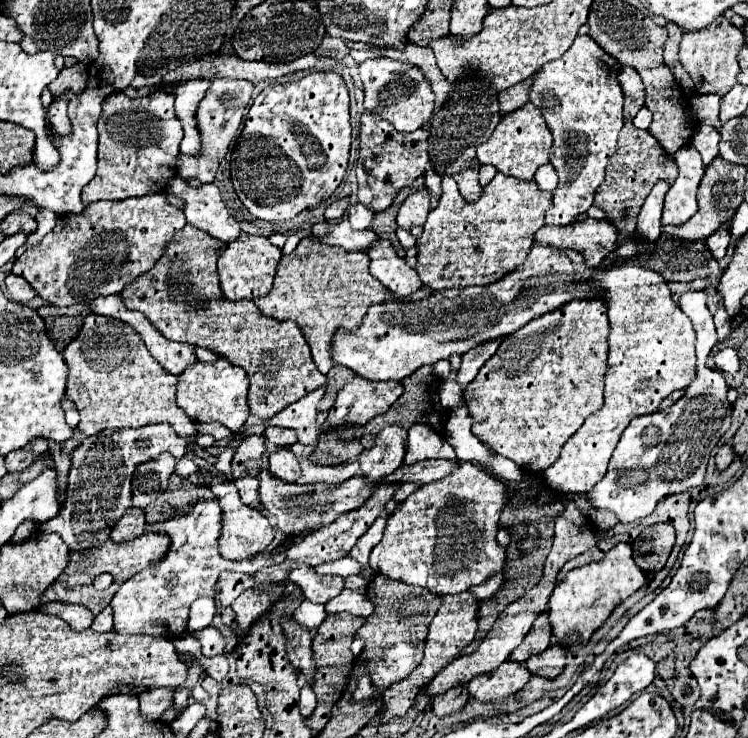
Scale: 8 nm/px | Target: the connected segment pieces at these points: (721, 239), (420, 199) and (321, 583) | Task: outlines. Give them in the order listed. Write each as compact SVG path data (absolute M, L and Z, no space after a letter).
M725 222L725 226L721 226L719 230L715 230L707 240L705 240L705 244L707 244L707 248L711 250L711 254L719 260L719 258L723 258L725 256L725 252L727 252L727 246L729 246L729 242L731 242L731 234L729 234L729 222Z
M427 186L411 196L405 198L405 202L399 208L397 214L397 224L403 230L411 230L415 226L423 226L427 220L427 214L431 210L431 194L427 190Z
M295 564L291 574L291 582L299 584L311 602L325 604L333 596L337 596L343 590L343 578L341 576L319 576L313 572L311 566L305 564Z

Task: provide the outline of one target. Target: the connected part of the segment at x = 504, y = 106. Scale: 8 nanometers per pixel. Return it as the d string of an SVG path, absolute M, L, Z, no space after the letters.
M531 78L525 80L525 82L519 82L517 86L511 86L509 90L503 90L503 92L499 94L501 114L507 114L507 112L511 112L511 110L517 110L517 108L521 108L523 104L529 102L529 98L527 98L529 84L531 84Z

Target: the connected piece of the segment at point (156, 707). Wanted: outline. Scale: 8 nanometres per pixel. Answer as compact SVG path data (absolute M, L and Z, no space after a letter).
M155 688L139 694L139 712L145 720L161 720L161 716L171 708L173 688Z

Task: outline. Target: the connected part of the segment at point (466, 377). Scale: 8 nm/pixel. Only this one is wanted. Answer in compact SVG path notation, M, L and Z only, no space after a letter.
M493 340L493 342L485 342L485 344L479 344L475 348L471 348L469 352L465 352L461 356L461 366L457 370L457 384L461 386L467 386L479 372L479 368L495 354L497 346L499 346L501 340Z

